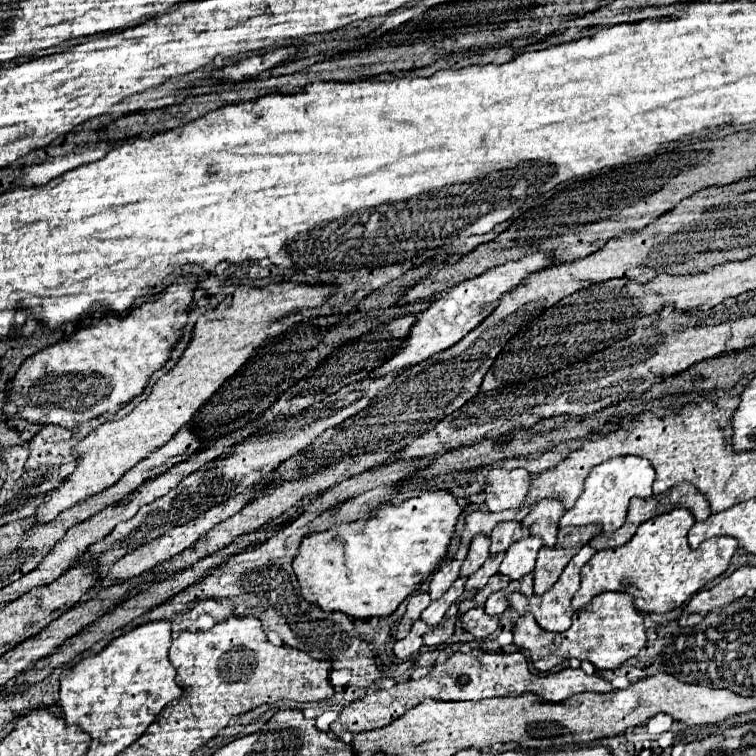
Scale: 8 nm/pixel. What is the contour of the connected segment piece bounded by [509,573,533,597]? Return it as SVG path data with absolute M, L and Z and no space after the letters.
M529 573L529 575L521 577L519 581L513 581L509 587L513 587L513 591L519 591L529 597L529 595L533 595L533 575Z

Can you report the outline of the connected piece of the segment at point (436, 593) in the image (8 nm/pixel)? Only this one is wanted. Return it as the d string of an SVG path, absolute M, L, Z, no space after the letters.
M453 559L453 561L447 561L443 563L435 573L433 573L433 579L429 583L429 595L433 601L437 601L451 585L453 581L459 577L459 567L461 567L461 561Z

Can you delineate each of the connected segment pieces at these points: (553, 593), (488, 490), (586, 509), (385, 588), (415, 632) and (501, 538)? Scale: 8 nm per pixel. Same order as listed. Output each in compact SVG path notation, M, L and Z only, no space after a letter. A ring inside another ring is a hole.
M585 545L563 569L559 581L543 595L533 595L527 599L527 607L519 603L519 593L509 595L509 603L513 609L519 613L531 613L539 627L547 631L567 631L571 627L571 617L573 617L573 607L571 607L571 597L579 589L579 571L581 567L595 555L595 549Z
M491 469L485 477L485 505L491 513L519 509L527 495L531 475L525 469Z
M615 457L615 459L609 459L607 463L593 467L589 477L585 479L585 487L583 487L583 493L579 495L579 501L575 501L573 509L565 511L559 525L567 527L567 525L601 523L605 533L613 533L625 523L629 501L633 497L647 499L647 497L653 495L653 491L651 491L653 481L655 481L655 471L653 471L653 465L645 457Z
M429 491L407 499L401 505L379 505L369 517L333 525L327 531L307 533L293 559L293 571L301 585L303 597L323 611L341 611L347 617L369 619L391 615L405 597L421 587L421 583L437 569L445 557L453 537L461 507L449 491Z
M421 619L415 621L413 627L411 627L411 631L409 631L409 635L405 639L401 639L401 641L395 643L395 647L393 647L395 655L403 659L403 657L409 657L409 655L417 653L421 649L421 645L423 645L423 633L427 633L429 629L431 627L425 621L421 621Z
M503 521L503 523L497 523L495 529L491 531L491 553L507 551L511 543L515 543L517 539L523 539L527 535L529 533L523 531L523 525L519 521Z

